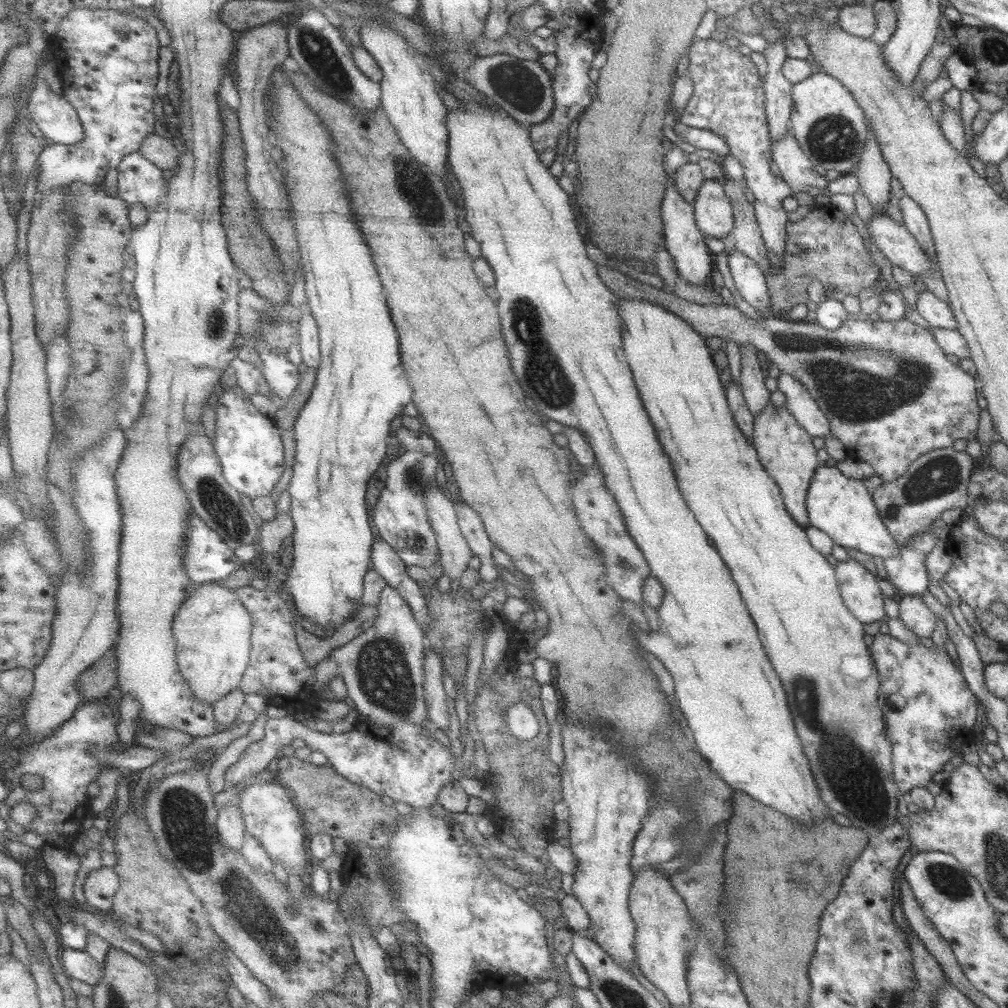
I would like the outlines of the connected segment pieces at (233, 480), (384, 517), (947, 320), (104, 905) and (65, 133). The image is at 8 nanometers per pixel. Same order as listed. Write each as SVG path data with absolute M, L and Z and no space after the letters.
M238 385L225 389L217 401L215 412L214 447L225 478L251 501L270 496L286 468L281 429L277 428L274 419L267 418L255 408L251 397Z
M406 450L386 468L386 487L378 498L373 519L379 535L391 544L406 565L424 567L431 571L440 558L440 547L433 531L425 497L429 487L437 487L439 458L418 450Z
M920 287L918 288L915 309L929 326L951 330L957 328L957 322L952 315L949 304Z
M101 867L89 873L84 891L88 908L101 913L112 913L114 898L121 888L121 879L114 867Z
M36 77L34 82L36 85L30 94L28 109L30 119L38 126L38 129L55 144L77 146L78 142L84 141L85 128L76 107L62 93L55 94L47 80Z

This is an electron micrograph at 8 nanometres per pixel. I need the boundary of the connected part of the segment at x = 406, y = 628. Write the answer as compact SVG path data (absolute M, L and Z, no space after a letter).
M388 584L381 594L375 624L360 637L336 648L314 669L317 699L323 698L323 690L333 678L341 676L347 686L347 696L354 701L355 709L362 718L369 717L381 726L398 722L426 725L430 718L424 689L428 643L427 632L416 621L409 602Z

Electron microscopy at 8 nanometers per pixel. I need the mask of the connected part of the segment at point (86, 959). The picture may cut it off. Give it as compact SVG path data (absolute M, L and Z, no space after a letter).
M62 948L61 962L66 974L71 979L76 979L97 987L105 977L104 966L101 966L97 960L83 950L74 950L73 948Z

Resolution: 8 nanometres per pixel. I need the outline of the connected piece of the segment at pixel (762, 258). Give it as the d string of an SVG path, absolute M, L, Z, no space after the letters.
M724 172L720 181L732 206L733 226L730 235L735 240L734 247L753 260L761 271L768 273L772 264L766 257L767 248L754 217L754 208L745 199L743 185L731 180Z

